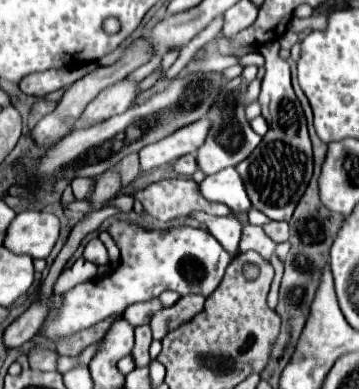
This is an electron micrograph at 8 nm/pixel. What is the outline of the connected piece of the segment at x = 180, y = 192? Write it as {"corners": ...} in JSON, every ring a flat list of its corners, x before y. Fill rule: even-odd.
{"corners":[[171,178,155,182,133,194,145,212,159,222,173,222,191,218,193,212,207,212,211,216,227,216,231,210,225,204,209,202,199,194,199,184,191,178]]}

